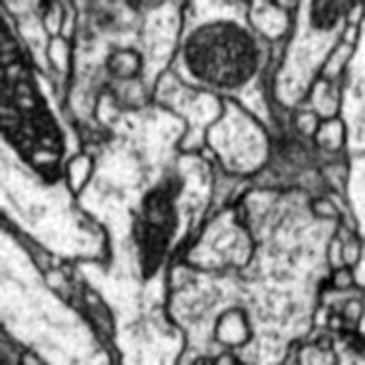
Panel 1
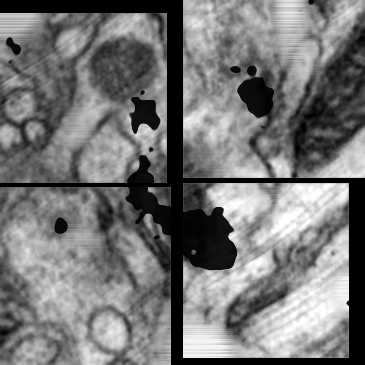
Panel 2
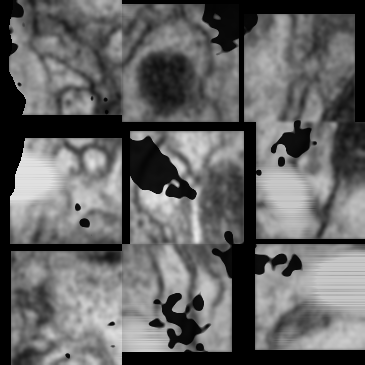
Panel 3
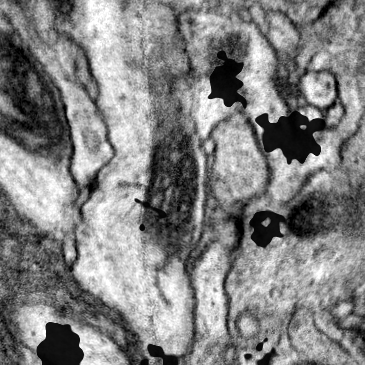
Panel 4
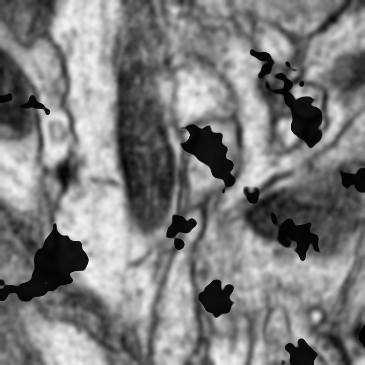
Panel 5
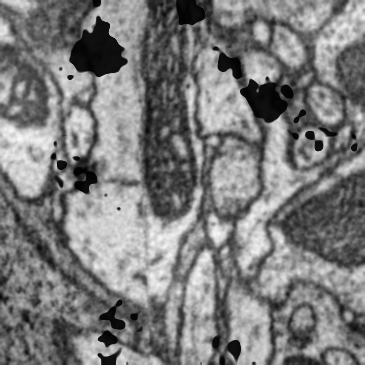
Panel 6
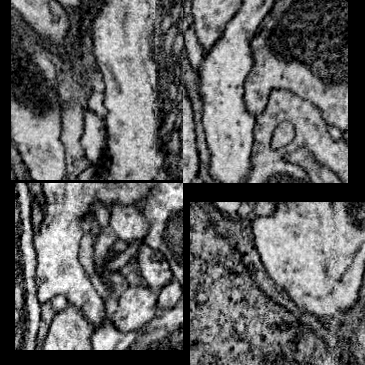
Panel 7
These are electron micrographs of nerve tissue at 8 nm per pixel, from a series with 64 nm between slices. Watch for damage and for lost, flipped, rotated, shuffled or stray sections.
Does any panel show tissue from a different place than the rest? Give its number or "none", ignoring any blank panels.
none

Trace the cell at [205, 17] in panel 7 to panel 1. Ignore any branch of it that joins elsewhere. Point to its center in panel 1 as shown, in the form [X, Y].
[242, 147]

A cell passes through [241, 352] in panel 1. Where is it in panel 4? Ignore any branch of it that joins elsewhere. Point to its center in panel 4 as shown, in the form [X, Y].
[341, 236]

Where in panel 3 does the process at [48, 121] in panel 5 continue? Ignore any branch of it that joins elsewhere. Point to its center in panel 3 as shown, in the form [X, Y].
[314, 165]

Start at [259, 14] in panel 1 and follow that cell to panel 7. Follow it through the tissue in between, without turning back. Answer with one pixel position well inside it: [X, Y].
[128, 222]

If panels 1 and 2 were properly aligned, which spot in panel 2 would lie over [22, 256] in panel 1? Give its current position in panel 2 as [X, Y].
[328, 252]

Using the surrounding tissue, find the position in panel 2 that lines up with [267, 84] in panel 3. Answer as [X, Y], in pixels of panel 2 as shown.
[251, 36]

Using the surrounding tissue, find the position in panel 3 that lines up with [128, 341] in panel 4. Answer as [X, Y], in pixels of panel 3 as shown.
[275, 342]

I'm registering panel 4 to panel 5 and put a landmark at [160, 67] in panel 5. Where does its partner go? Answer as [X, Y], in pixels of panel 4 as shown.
[186, 75]

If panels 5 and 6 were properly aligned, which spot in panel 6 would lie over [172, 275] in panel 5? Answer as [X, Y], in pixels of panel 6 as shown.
[196, 272]

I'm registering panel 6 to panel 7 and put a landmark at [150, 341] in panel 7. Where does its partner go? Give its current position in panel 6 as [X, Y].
[323, 185]

